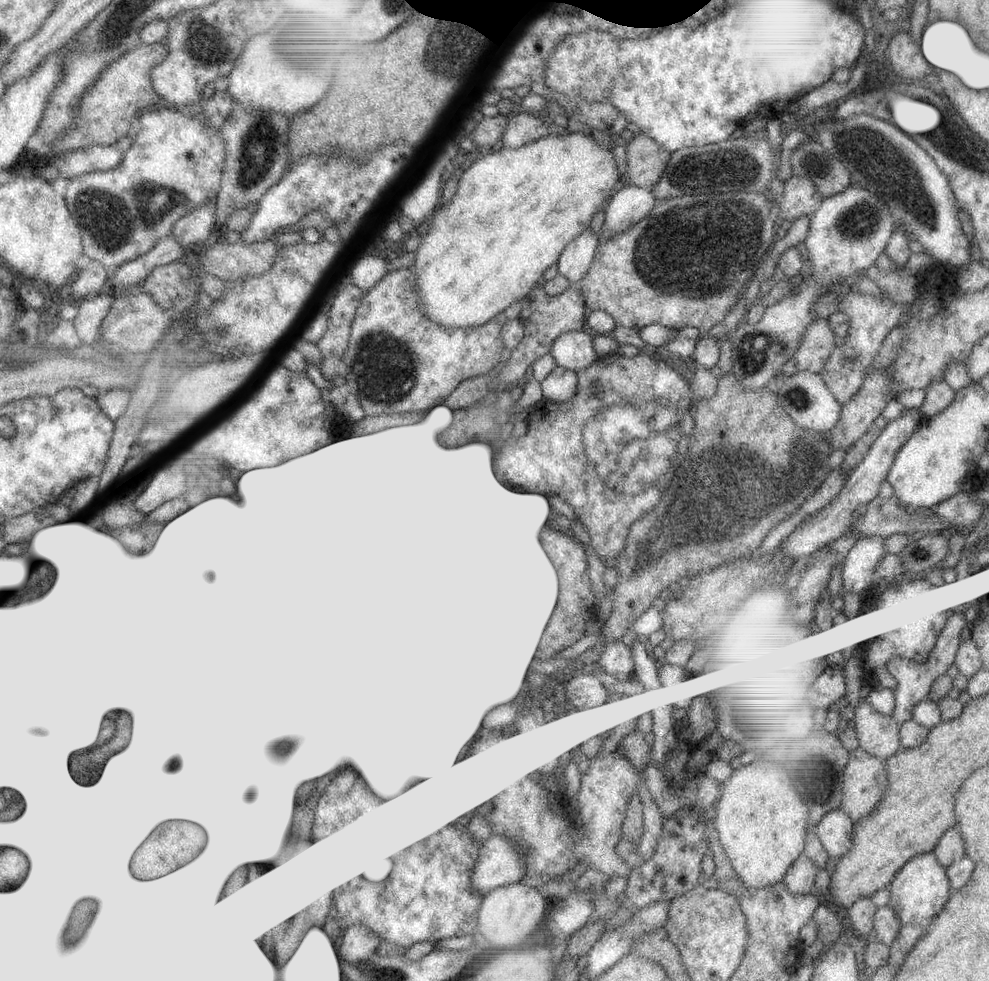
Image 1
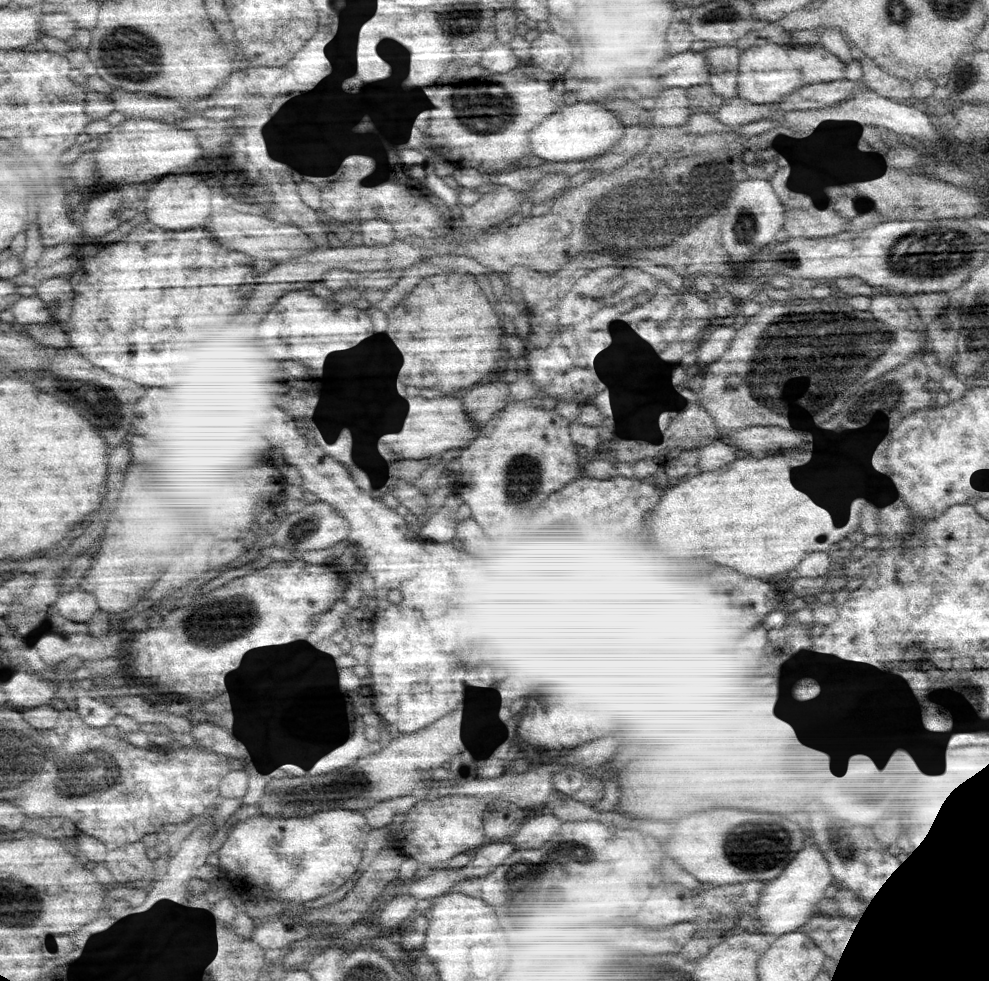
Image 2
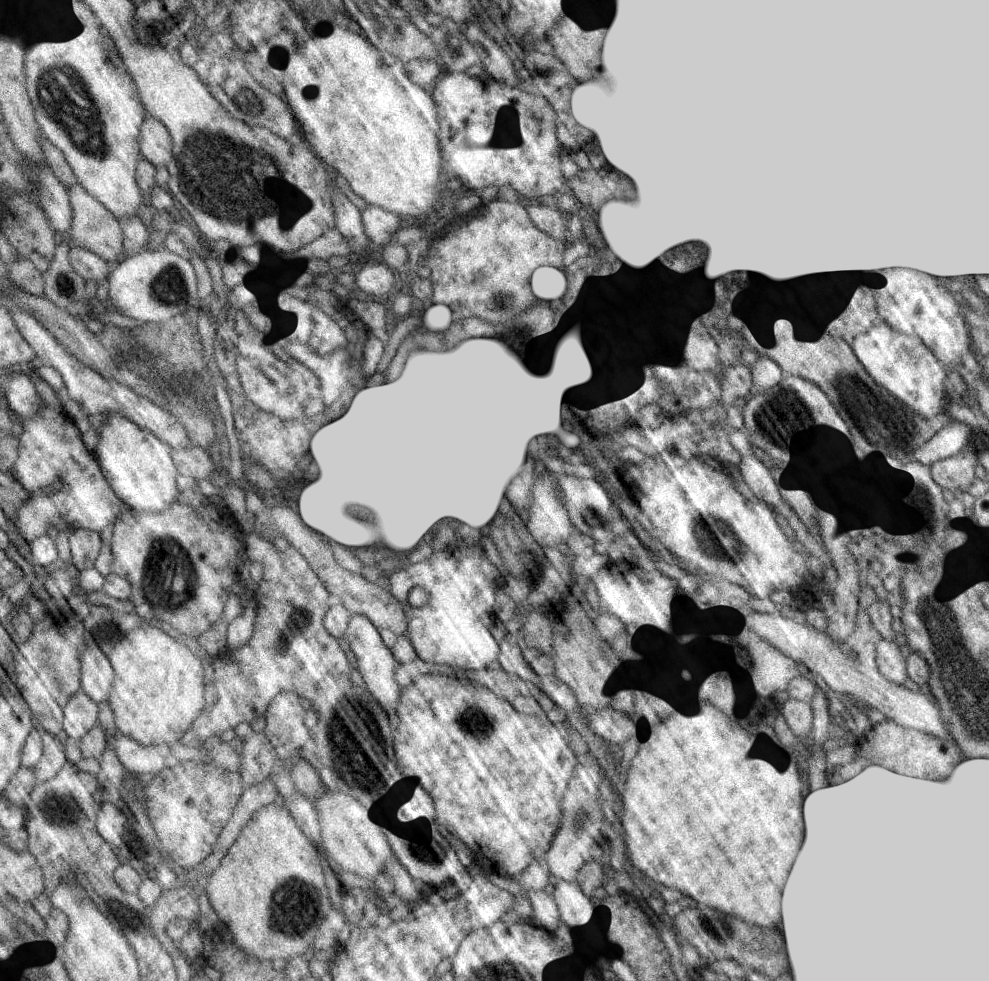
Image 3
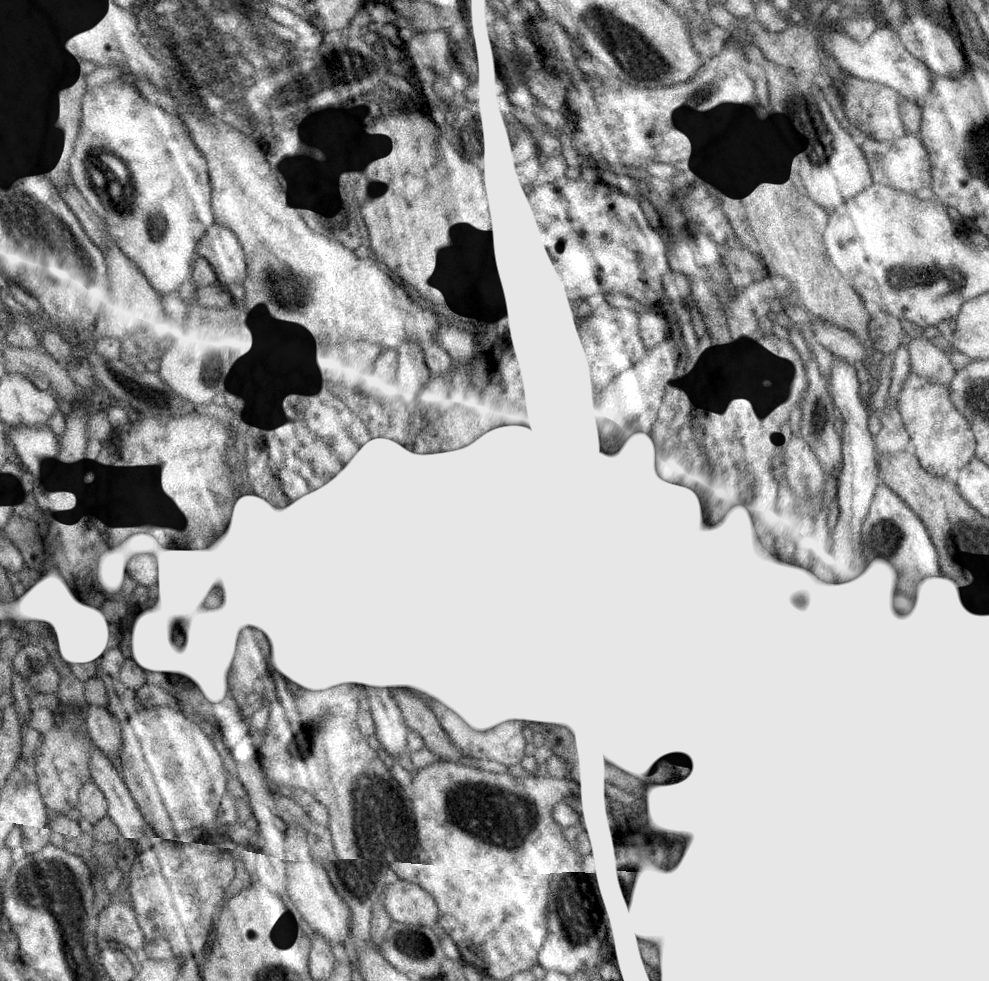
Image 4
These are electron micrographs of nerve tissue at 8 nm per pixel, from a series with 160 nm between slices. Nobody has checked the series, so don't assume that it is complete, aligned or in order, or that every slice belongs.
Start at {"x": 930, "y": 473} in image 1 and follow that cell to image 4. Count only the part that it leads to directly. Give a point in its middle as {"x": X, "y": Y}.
{"x": 18, "y": 401}

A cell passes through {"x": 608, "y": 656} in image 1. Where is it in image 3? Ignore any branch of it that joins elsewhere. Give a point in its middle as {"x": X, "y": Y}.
{"x": 289, "y": 650}

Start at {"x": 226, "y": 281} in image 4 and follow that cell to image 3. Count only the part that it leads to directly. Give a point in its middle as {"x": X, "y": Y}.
{"x": 155, "y": 147}

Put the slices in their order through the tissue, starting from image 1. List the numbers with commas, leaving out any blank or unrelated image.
1, 2, 3, 4

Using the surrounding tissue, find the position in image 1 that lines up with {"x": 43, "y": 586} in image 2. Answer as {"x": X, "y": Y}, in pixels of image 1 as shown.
{"x": 93, "y": 768}

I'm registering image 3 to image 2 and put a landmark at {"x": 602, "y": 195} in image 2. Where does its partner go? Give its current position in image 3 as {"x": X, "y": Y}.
{"x": 193, "y": 435}

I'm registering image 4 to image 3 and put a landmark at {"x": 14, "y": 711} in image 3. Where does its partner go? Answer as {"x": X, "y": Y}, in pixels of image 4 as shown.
{"x": 38, "y": 794}

